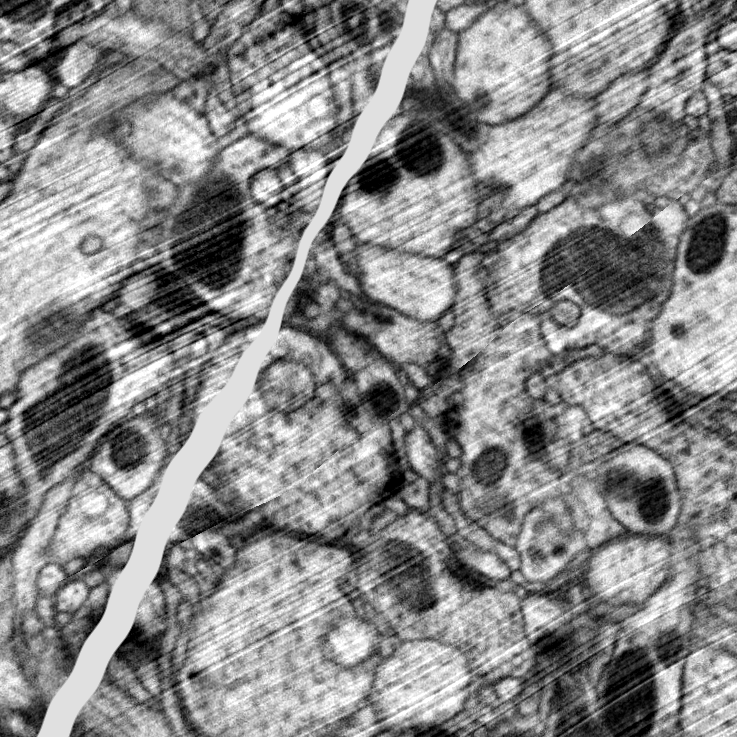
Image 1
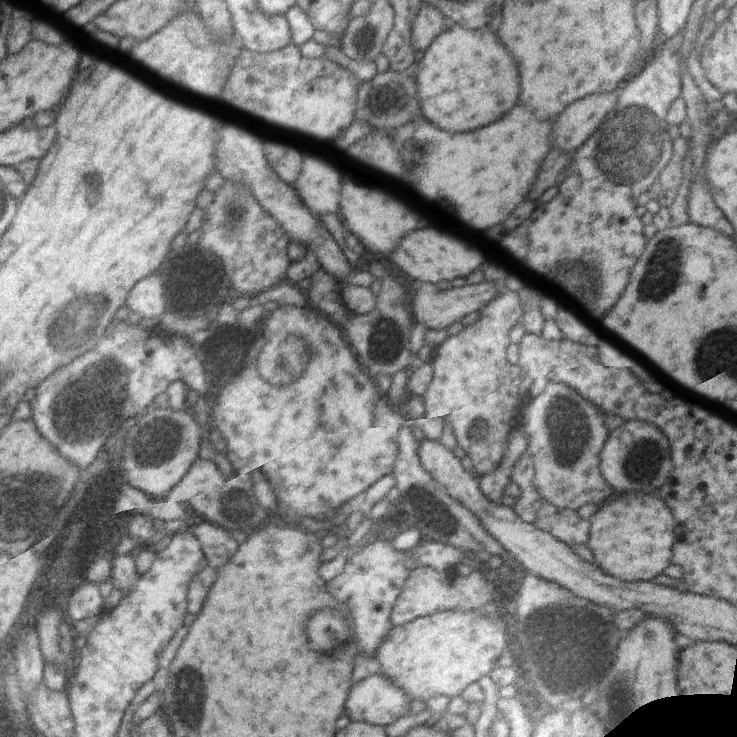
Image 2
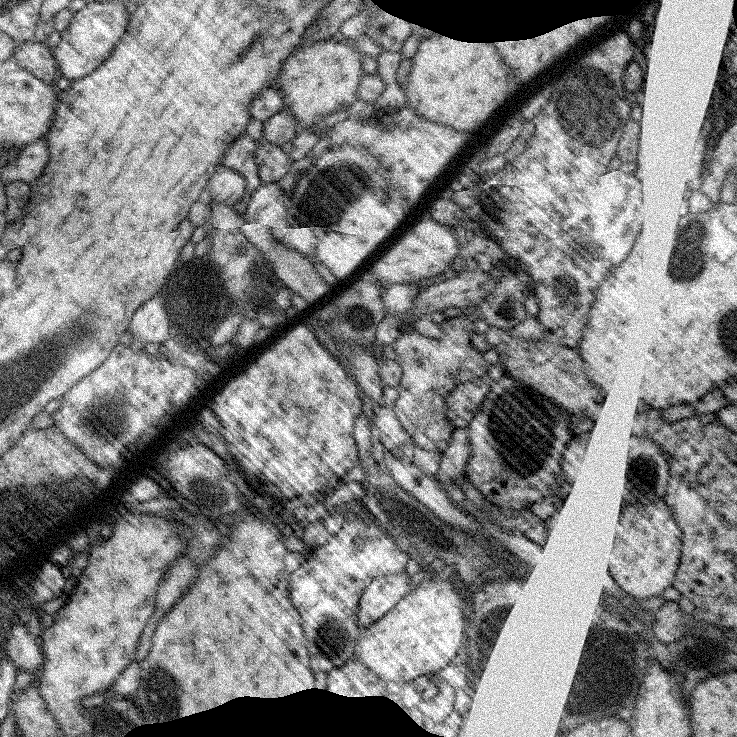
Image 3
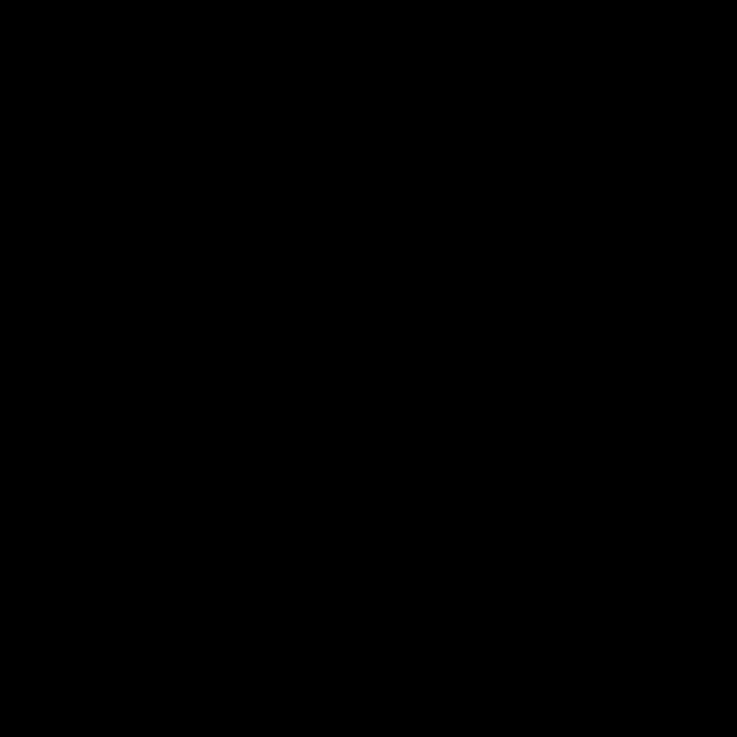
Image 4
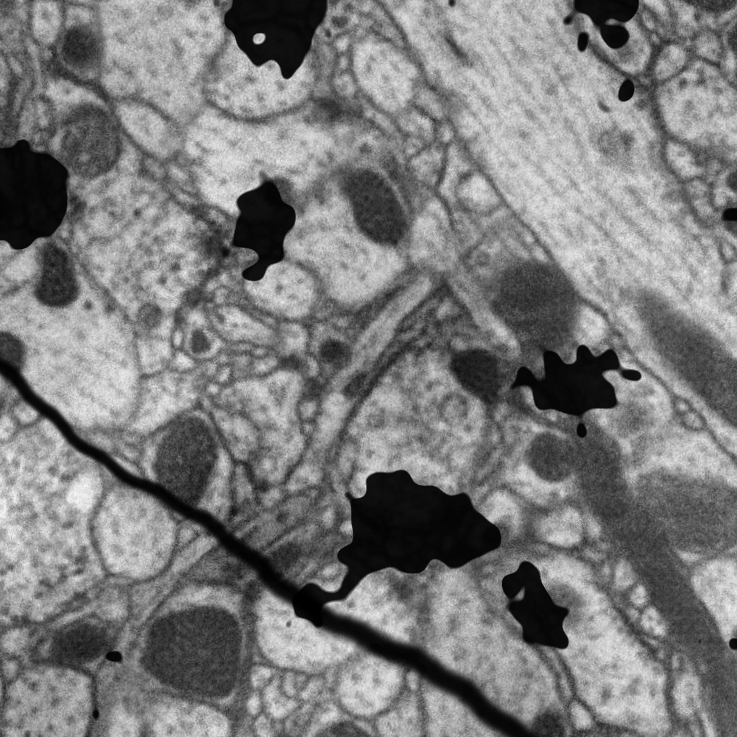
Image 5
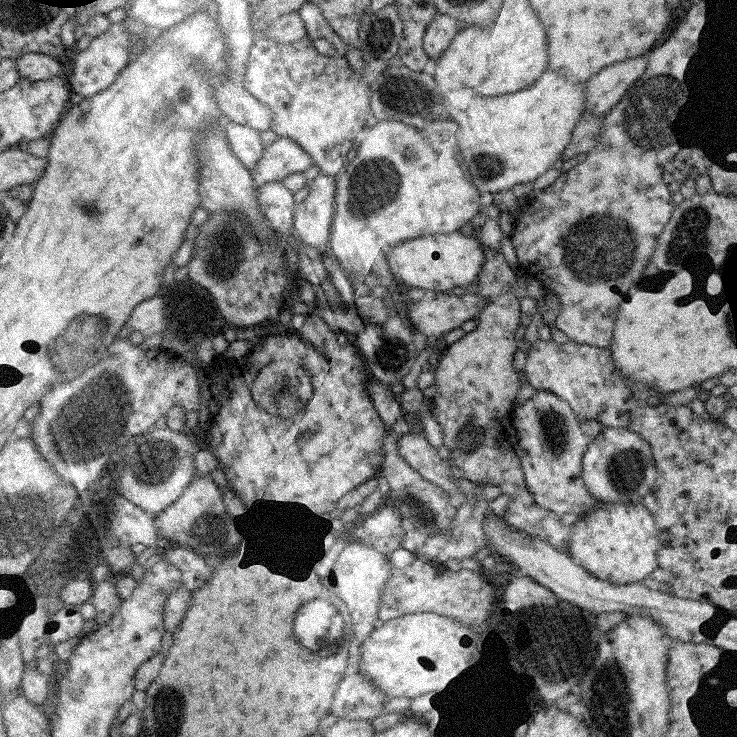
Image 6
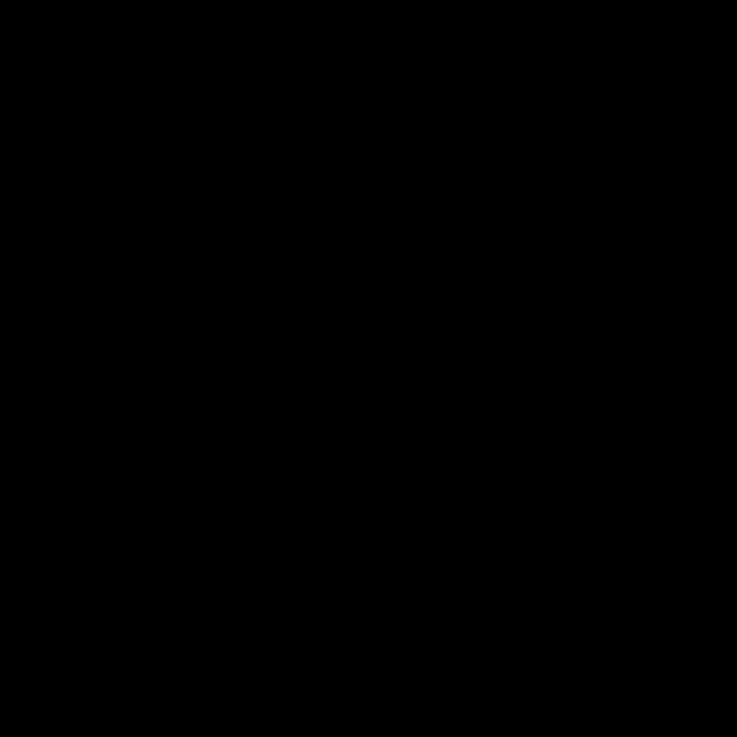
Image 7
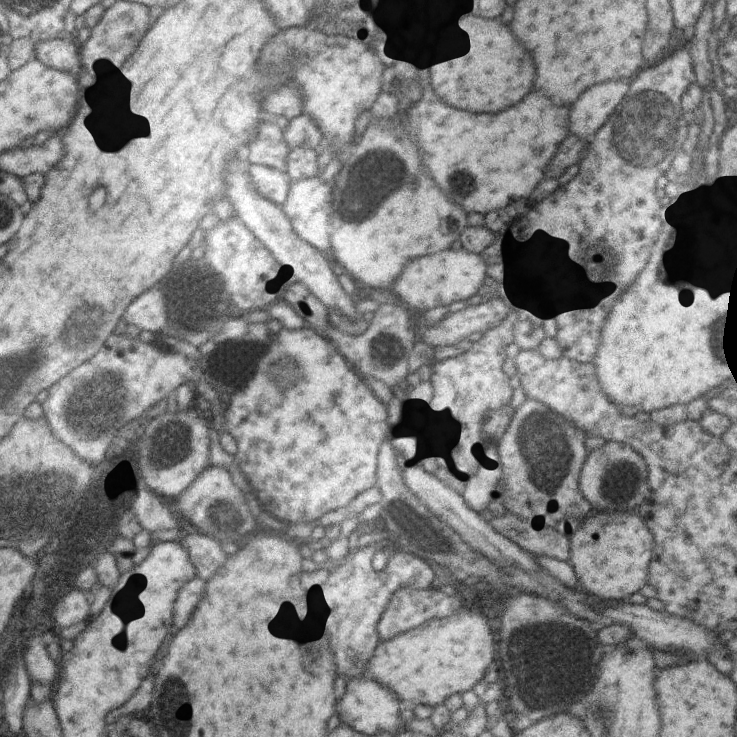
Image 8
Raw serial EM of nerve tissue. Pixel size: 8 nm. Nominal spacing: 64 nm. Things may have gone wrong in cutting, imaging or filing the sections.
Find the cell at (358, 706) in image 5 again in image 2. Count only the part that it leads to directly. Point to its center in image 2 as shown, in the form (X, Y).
(375, 700)

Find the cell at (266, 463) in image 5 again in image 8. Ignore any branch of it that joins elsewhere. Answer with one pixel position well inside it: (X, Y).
(466, 390)

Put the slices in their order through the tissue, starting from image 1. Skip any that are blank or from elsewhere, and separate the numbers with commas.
1, 6, 2, 8, 3, 5

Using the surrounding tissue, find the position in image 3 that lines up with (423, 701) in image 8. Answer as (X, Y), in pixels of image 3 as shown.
(395, 684)

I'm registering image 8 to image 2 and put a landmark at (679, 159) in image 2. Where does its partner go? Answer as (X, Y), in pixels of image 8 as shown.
(697, 144)

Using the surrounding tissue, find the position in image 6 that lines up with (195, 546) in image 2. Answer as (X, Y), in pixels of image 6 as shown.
(174, 569)

